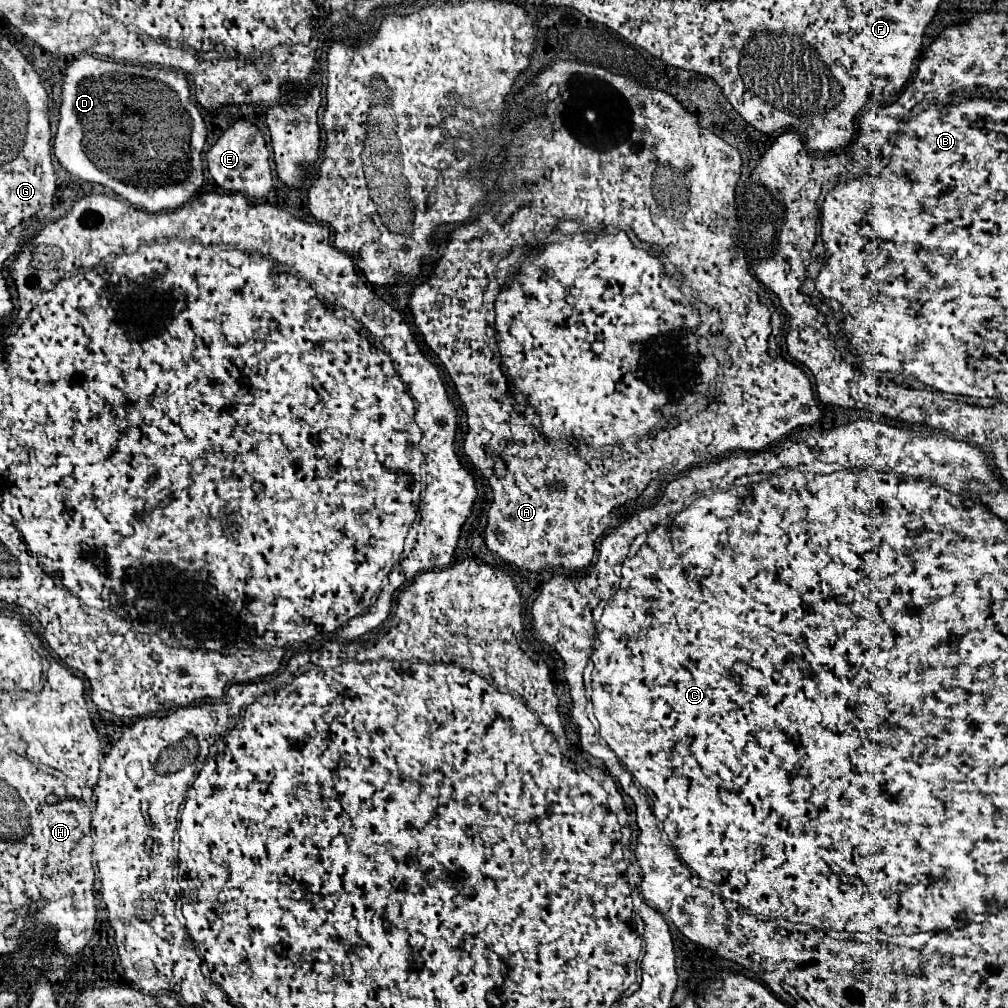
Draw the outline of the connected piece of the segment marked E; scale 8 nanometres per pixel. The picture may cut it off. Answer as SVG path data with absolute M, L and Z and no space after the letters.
M247 120L233 122L223 136L207 150L207 168L213 180L225 188L227 192L241 192L251 200L263 198L271 190L271 166L269 165L269 152L265 148L263 134L259 128Z

